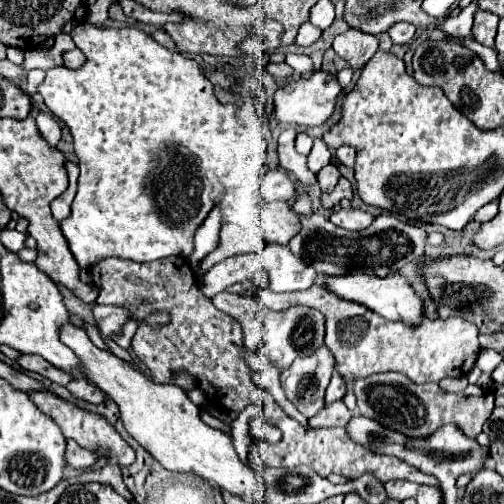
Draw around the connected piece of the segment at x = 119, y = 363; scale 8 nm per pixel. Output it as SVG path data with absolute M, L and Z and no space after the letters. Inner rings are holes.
M70 322L60 326L60 342L64 342L78 356L80 370L86 374L86 378L102 388L118 404L128 434L144 448L148 448L148 452L156 460L160 460L164 468L198 474L250 502L264 500L266 484L254 474L250 466L244 466L238 460L232 438L228 438L222 430L206 426L200 420L198 406L188 400L186 392L180 386L164 386L152 382L148 376L140 374L130 362L120 360L112 352L94 346L86 330Z

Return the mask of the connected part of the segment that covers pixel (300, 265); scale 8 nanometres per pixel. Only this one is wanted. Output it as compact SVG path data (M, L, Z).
M266 244L266 258L262 260L262 264L270 274L272 292L306 290L316 280L316 270L294 256L288 246Z

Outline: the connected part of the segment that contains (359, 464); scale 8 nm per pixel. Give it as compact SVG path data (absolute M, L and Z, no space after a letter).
M266 406L266 418L270 420L270 424L280 428L282 440L278 444L266 444L266 442L254 440L254 436L250 436L250 440L252 440L250 462L254 462L254 464L278 466L278 468L306 464L324 478L330 474L342 474L346 478L360 478L364 474L374 474L382 484L386 484L388 480L410 480L416 484L428 484L428 486L440 488L440 482L434 476L422 474L420 470L412 468L410 464L406 464L394 456L380 456L380 454L374 454L368 448L352 442L344 428L322 428L322 430L304 428L296 420L286 416L280 406Z

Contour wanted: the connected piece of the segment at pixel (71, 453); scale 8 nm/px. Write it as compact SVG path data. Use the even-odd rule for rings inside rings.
M68 440L66 446L66 462L76 468L76 470L88 470L94 466L94 462L98 460L96 452L88 452L86 448L80 448L80 444L76 444L74 440Z

